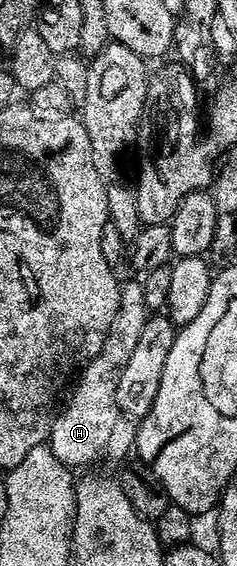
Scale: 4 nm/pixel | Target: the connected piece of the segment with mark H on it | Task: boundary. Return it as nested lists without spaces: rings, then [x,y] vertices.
[[[139,280],[124,281],[120,287],[120,306],[118,315],[114,315],[114,323],[110,323],[110,331],[106,335],[106,343],[102,343],[102,351],[94,355],[79,370],[74,384],[71,386],[72,394],[68,402],[63,402],[62,408],[52,418],[52,430],[48,436],[47,444],[51,445],[54,455],[63,465],[77,467],[76,465],[88,465],[101,456],[105,456],[110,443],[110,430],[114,423],[122,416],[116,392],[118,391],[118,379],[122,379],[122,367],[126,367],[138,339],[142,335],[142,327],[146,327],[149,310],[146,309],[144,287]]]

